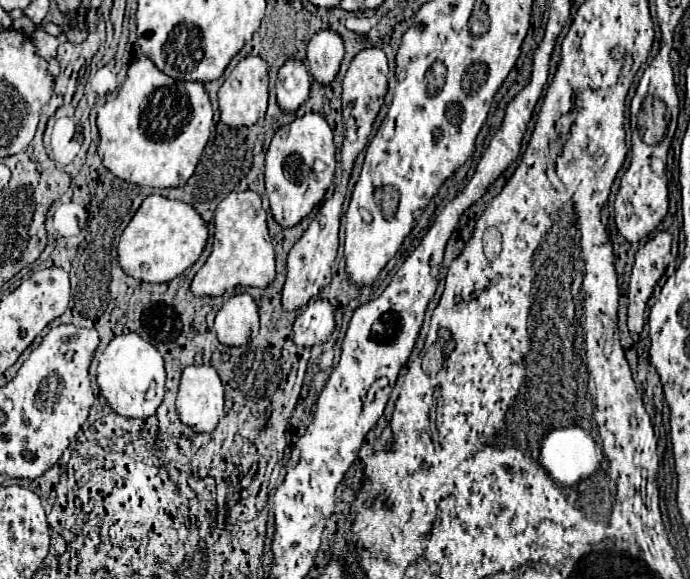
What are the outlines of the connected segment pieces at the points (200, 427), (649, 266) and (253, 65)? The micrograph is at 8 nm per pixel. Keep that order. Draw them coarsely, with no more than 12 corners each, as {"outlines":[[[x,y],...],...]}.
{"outlines":[[[214,367],[182,373],[176,413],[196,433],[212,433],[224,409]],[[662,231],[635,254],[628,285],[628,329],[640,333],[646,303],[671,262]],[[242,59],[218,91],[220,121],[250,127],[265,117],[268,67]]]}

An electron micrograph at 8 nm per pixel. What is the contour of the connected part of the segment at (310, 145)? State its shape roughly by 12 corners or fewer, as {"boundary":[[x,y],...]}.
{"boundary":[[318,113],[280,127],[266,153],[274,221],[298,225],[334,183]]}

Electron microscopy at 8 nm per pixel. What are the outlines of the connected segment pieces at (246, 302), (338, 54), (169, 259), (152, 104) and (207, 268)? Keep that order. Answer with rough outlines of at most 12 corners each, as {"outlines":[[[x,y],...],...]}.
{"outlines":[[[248,293],[230,297],[216,315],[218,341],[246,345],[258,333]],[[332,29],[308,43],[308,71],[322,87],[340,69],[344,45]],[[150,195],[118,243],[122,271],[166,283],[206,247],[202,217]],[[134,61],[98,109],[118,179],[184,185],[214,131],[202,83]],[[254,191],[214,213],[212,253],[190,291],[216,297],[276,277],[266,211]]]}

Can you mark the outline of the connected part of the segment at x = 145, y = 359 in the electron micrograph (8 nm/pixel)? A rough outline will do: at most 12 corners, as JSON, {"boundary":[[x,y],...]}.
{"boundary":[[136,333],[110,341],[98,387],[114,413],[146,419],[164,399],[164,361]]}

